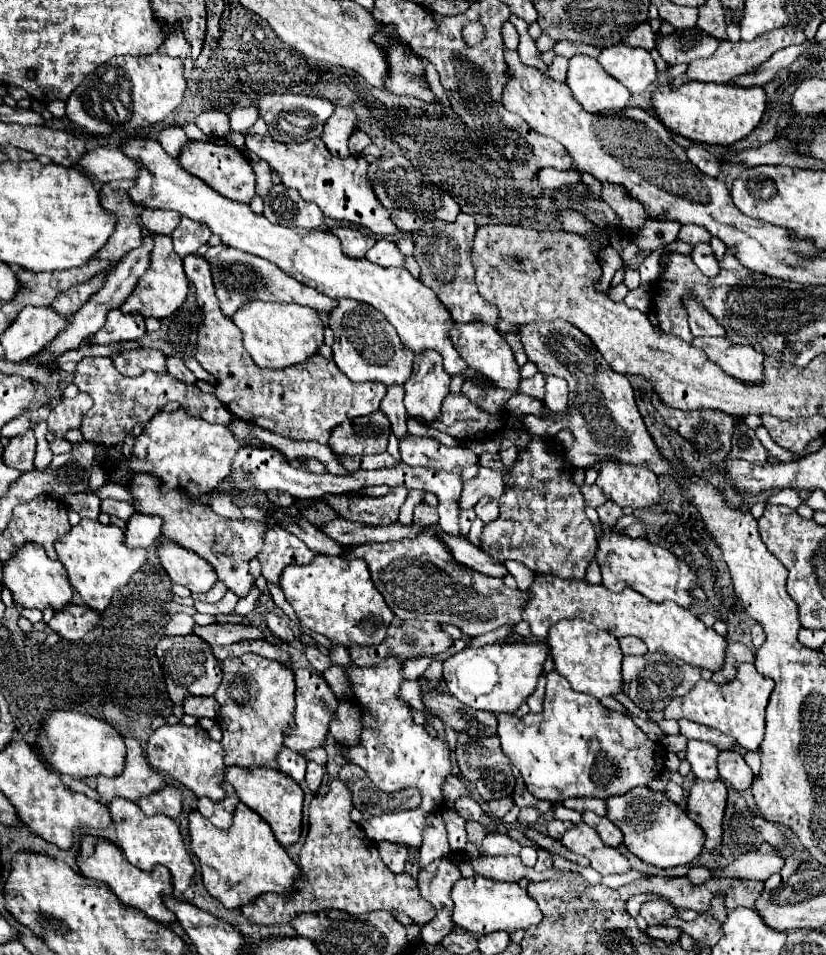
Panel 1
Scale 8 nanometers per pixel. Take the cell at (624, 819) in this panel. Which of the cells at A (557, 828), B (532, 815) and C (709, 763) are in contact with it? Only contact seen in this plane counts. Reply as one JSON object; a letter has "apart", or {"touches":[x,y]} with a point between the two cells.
{"A":"apart","B":"apart","C":"apart"}

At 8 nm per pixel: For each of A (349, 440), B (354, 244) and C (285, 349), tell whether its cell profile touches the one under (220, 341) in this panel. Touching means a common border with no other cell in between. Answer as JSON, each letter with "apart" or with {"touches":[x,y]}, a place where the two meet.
{"A":{"touches":[349,418]},"B":"apart","C":{"touches":[252,357]}}

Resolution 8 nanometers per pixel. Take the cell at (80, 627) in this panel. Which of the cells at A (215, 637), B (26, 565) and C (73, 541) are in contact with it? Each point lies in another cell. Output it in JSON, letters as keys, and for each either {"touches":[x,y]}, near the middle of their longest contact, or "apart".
{"A":"apart","B":{"touches":[64,609]},"C":{"touches":[92,609]}}

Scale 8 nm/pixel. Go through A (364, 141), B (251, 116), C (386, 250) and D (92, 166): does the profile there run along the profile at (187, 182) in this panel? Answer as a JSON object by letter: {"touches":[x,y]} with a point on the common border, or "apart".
{"A":"apart","B":"apart","C":{"touches":[380,265]},"D":{"touches":[134,160]}}

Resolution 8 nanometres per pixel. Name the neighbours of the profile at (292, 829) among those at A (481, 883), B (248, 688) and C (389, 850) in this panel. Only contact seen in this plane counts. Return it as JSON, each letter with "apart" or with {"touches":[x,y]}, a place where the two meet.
{"A":"apart","B":{"touches":[252,767]},"C":"apart"}

